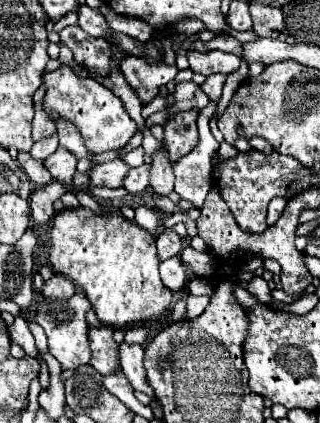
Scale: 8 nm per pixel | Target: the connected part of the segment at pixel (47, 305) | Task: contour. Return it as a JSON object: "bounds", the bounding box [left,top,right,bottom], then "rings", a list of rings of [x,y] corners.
{"bounds":[36,292,92,370],"rings":[[[76,292],[70,300],[44,300],[36,306],[36,322],[44,328],[48,336],[48,350],[62,364],[64,370],[88,364],[92,358],[90,340],[88,340],[88,324],[84,320],[90,306],[92,304],[84,292]]]}

